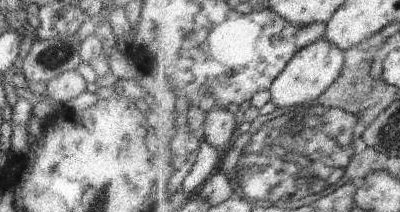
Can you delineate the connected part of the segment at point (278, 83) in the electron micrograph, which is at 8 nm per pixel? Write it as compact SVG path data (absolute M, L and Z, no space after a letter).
M326 38L315 41L301 49L291 59L291 63L275 79L269 91L275 106L294 109L301 105L314 103L316 99L326 93L327 89L339 79L345 64L345 53L337 45Z

